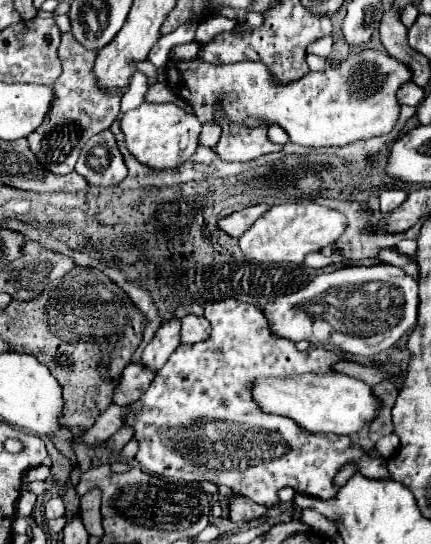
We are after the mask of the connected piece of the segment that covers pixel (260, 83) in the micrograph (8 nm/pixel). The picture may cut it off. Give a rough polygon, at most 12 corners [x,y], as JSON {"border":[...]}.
{"border":[[376,50],[278,82],[262,62],[170,58],[202,124],[214,104],[304,146],[388,134],[410,70]]}

